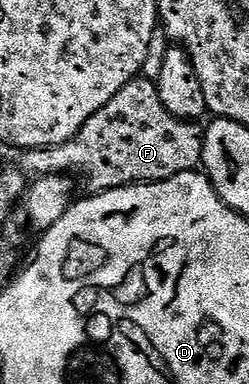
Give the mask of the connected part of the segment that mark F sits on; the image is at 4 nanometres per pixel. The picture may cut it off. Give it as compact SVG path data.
M137 77L125 85L122 89L118 89L118 93L114 93L114 98L110 101L106 101L106 105L102 109L98 109L98 113L94 113L94 117L90 117L90 121L86 121L86 125L82 125L82 129L76 136L73 137L70 141L66 141L62 145L54 145L53 147L40 147L36 151L25 151L23 152L22 158L24 158L24 164L22 164L23 170L25 172L31 173L33 176L39 177L41 175L62 175L65 173L77 173L76 171L80 171L79 178L82 180L84 178L84 183L89 188L87 189L89 192L95 193L98 191L109 191L110 189L114 189L115 187L129 187L132 183L155 183L157 179L169 179L170 177L174 177L178 173L186 173L187 171L194 171L197 170L203 164L204 161L204 132L201 130L199 126L195 122L186 120L186 119L179 119L178 117L174 117L174 113L170 113L170 109L166 109L166 105L162 105L162 97L158 97L158 89L156 88L155 82L152 82L149 79L143 77Z

